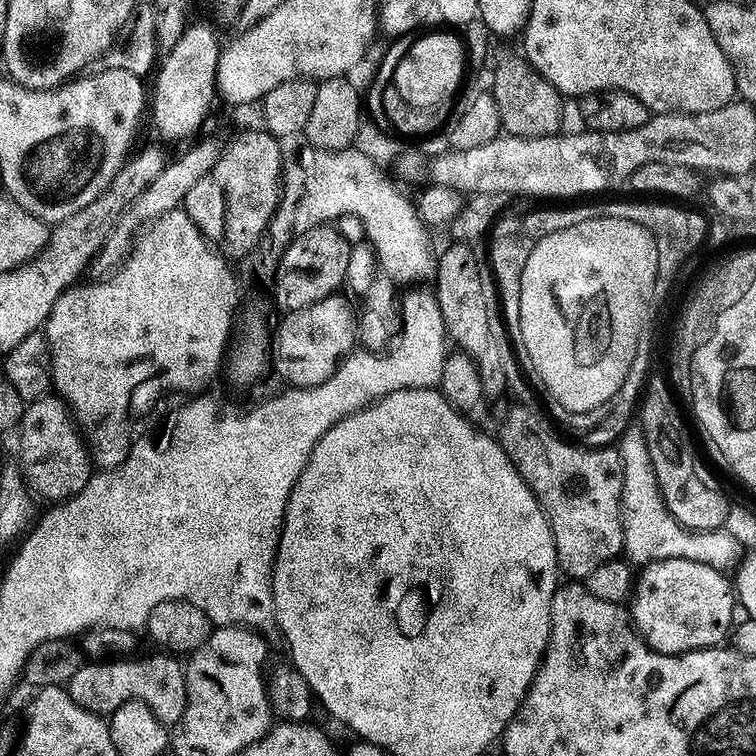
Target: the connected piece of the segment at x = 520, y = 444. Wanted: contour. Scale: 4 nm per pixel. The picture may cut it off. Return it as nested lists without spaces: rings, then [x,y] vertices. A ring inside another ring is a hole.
[[[528,408],[512,409],[504,420],[504,433],[499,433],[498,439],[520,477],[528,481],[528,487],[532,489],[540,509],[544,511],[554,538],[559,571],[563,575],[565,572],[568,575],[565,577],[568,578],[583,578],[598,570],[598,566],[617,559],[624,550],[624,517],[620,515],[620,499],[624,485],[622,458],[615,447],[579,448],[576,444],[567,444],[555,432],[557,429],[541,416]]]

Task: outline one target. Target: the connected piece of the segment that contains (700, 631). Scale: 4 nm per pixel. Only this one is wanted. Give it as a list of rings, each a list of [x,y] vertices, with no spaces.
[[[686,558],[653,560],[639,569],[640,577],[635,577],[630,592],[630,620],[648,647],[667,656],[680,656],[684,652],[697,652],[703,648],[715,648],[725,643],[733,627],[732,611],[738,606],[738,596],[734,584],[723,571],[702,562]]]

